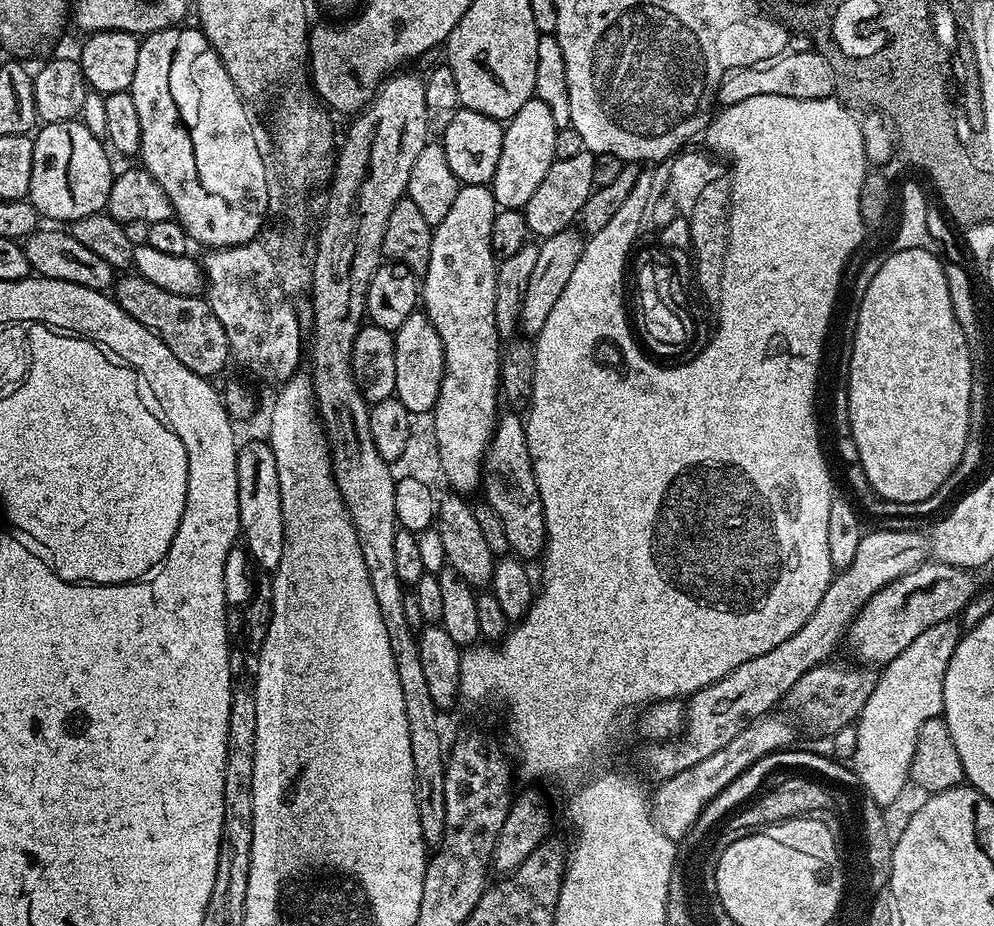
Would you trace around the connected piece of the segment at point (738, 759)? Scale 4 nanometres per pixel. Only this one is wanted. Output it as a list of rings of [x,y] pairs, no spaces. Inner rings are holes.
[[[776,715],[761,716],[753,724],[745,726],[738,738],[726,742],[722,750],[710,754],[710,758],[702,758],[698,766],[690,766],[690,770],[674,774],[657,787],[660,789],[651,797],[650,807],[653,820],[659,824],[666,838],[680,842],[687,832],[691,833],[695,829],[696,819],[702,814],[704,807],[718,794],[722,794],[722,790],[726,790],[726,786],[730,786],[730,782],[734,782],[738,774],[742,774],[771,752],[788,750],[795,745],[792,744],[796,740],[795,726],[786,717]]]

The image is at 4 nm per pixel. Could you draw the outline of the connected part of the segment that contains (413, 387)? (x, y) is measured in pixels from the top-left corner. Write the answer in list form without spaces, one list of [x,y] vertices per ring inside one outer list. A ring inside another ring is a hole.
[[[417,310],[398,326],[398,330],[392,338],[394,346],[394,396],[406,406],[406,410],[413,414],[425,412],[431,413],[438,402],[438,394],[442,390],[442,378],[444,377],[444,351],[442,350],[442,338],[438,336],[438,330],[434,330],[434,322],[422,310]]]

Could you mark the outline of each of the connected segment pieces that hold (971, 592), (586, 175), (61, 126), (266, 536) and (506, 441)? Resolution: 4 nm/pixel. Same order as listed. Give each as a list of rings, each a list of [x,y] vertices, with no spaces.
[[[925,562],[914,570],[902,574],[894,582],[882,586],[866,606],[854,618],[848,627],[846,644],[852,647],[859,663],[864,666],[891,665],[898,654],[918,638],[918,634],[931,632],[938,622],[946,622],[959,617],[964,607],[974,600],[978,585],[967,568],[950,566],[939,562]]]
[[[587,150],[574,154],[574,158],[552,161],[550,170],[546,170],[546,178],[542,178],[538,190],[534,190],[530,202],[526,202],[522,210],[533,237],[553,236],[577,223],[582,206],[586,206],[586,198],[590,198],[594,187],[595,161],[596,156]]]
[[[75,119],[44,124],[32,141],[34,170],[30,170],[27,199],[45,221],[71,222],[107,209],[110,186],[114,179],[112,164],[108,161],[110,152],[99,135],[96,137],[86,125],[80,123],[79,119]]]
[[[267,439],[248,440],[236,450],[238,474],[238,518],[240,536],[251,563],[258,569],[275,570],[282,562],[284,545],[284,515],[282,514],[282,490],[278,490],[278,462]]]
[[[508,410],[497,419],[496,428],[492,432],[492,441],[488,444],[488,452],[484,456],[482,469],[483,499],[494,510],[498,510],[498,518],[502,518],[506,530],[506,542],[510,542],[512,552],[525,562],[539,557],[548,542],[546,534],[546,518],[542,510],[542,498],[538,494],[538,482],[534,478],[534,466],[528,449],[526,424],[520,420],[515,411]]]

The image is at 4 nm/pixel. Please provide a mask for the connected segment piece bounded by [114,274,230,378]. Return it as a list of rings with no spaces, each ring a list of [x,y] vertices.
[[[124,274],[115,281],[114,299],[134,322],[142,322],[166,346],[170,346],[170,354],[182,362],[194,374],[205,378],[216,378],[216,375],[230,363],[230,349],[226,330],[222,330],[222,322],[214,318],[214,310],[210,310],[207,299],[200,296],[183,296],[170,294],[170,290],[162,290],[162,286],[154,286],[154,282],[146,282],[146,278],[135,274]]]

